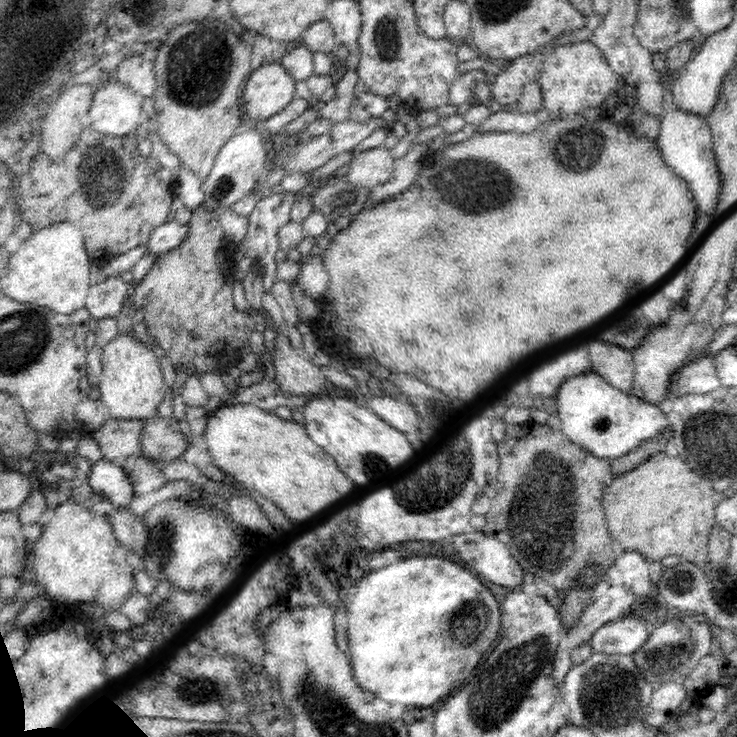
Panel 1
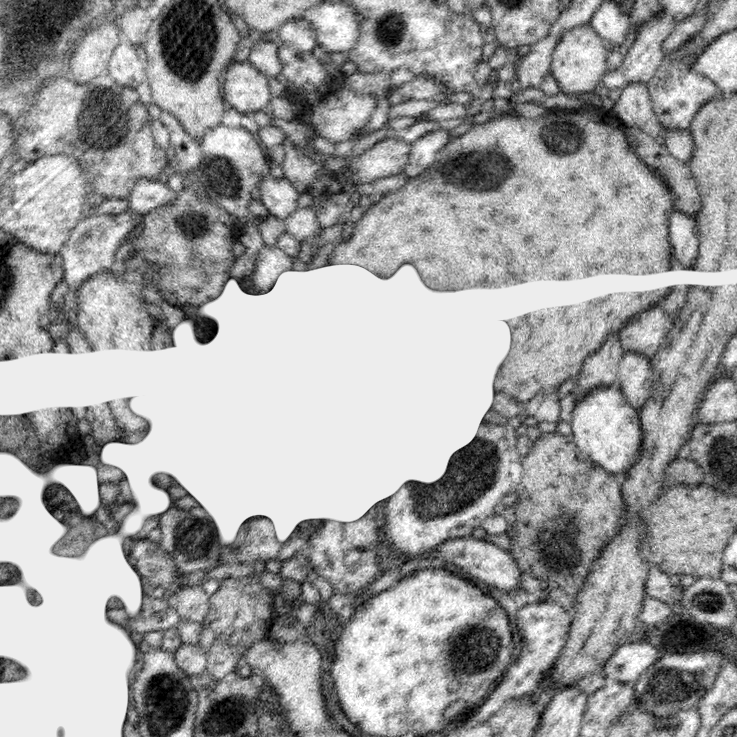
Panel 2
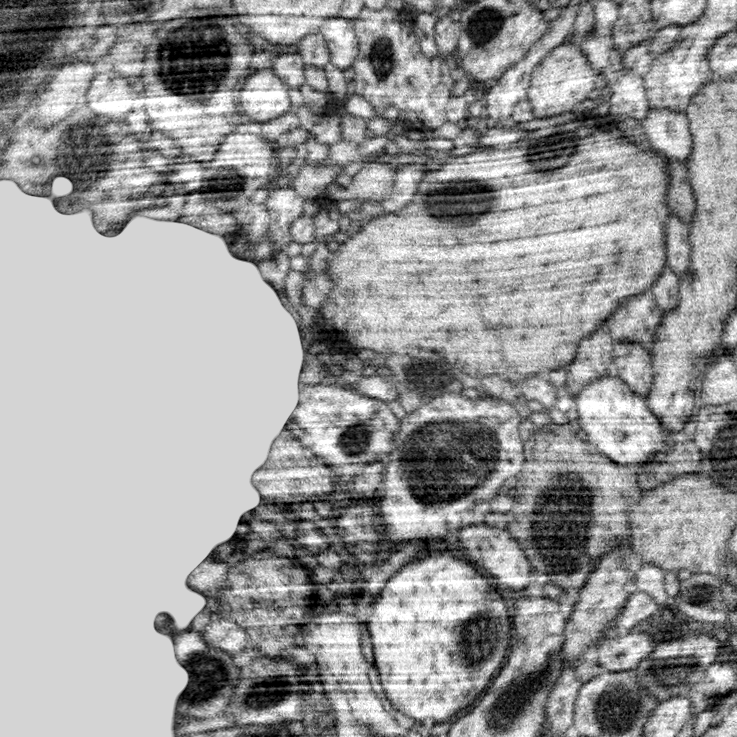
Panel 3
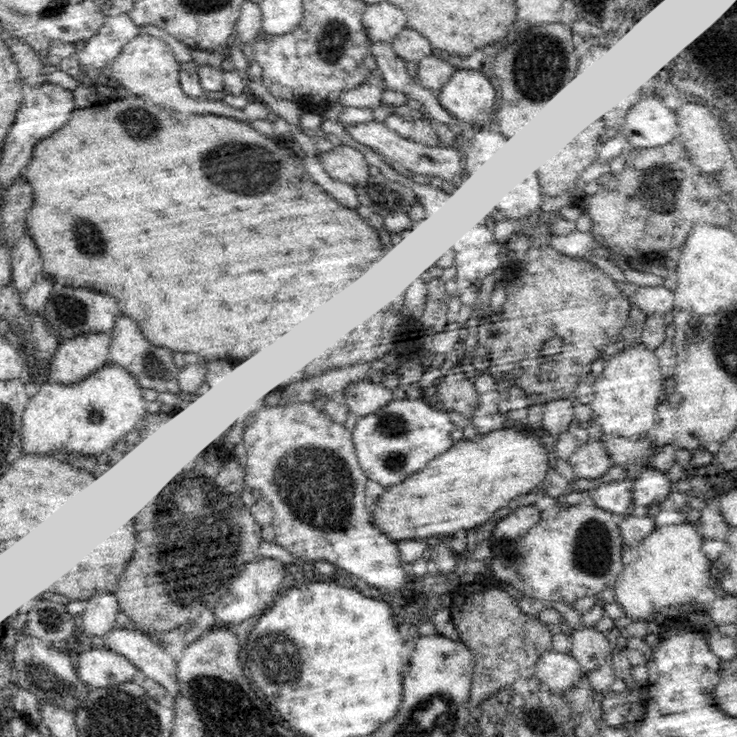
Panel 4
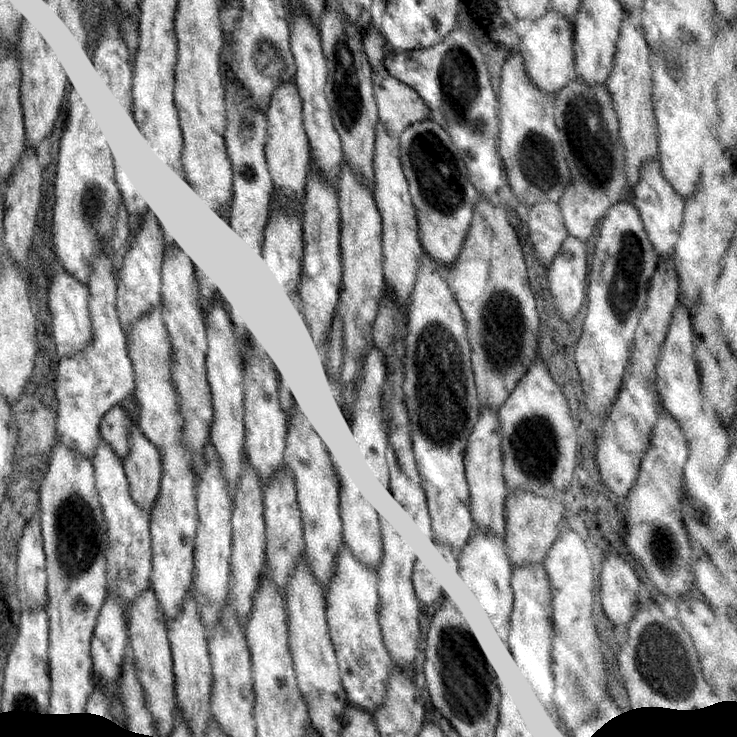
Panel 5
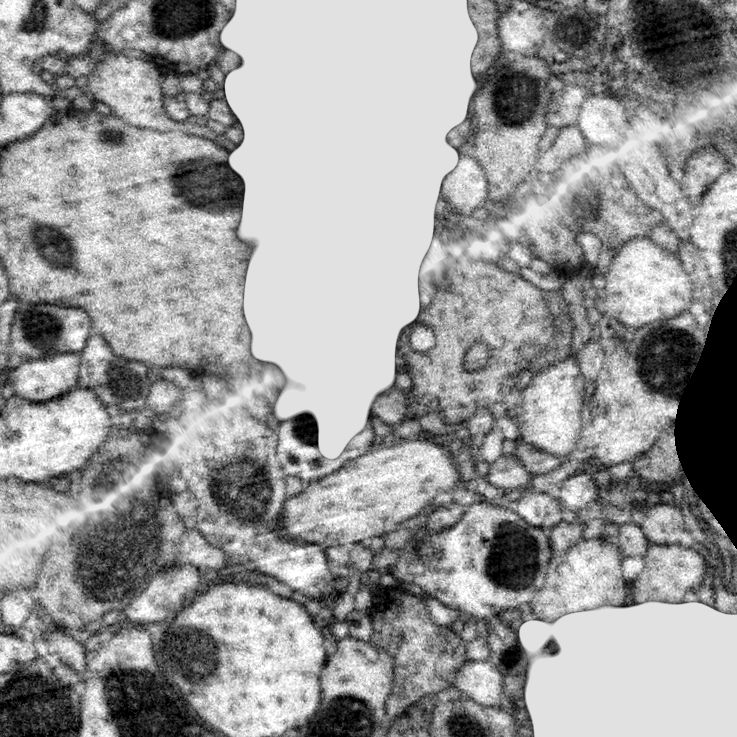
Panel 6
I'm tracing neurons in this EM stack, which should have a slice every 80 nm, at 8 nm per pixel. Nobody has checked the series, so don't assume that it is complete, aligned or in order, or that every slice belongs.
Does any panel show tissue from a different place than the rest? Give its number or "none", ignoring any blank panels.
5

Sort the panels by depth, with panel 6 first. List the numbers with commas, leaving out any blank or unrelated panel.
6, 4, 1, 3, 2

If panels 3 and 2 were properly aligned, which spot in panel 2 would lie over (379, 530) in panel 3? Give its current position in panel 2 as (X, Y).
(367, 553)

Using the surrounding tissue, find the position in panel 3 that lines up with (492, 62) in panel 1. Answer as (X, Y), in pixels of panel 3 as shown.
(481, 85)

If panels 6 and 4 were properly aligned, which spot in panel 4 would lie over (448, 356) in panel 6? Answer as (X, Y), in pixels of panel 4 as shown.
(521, 351)

